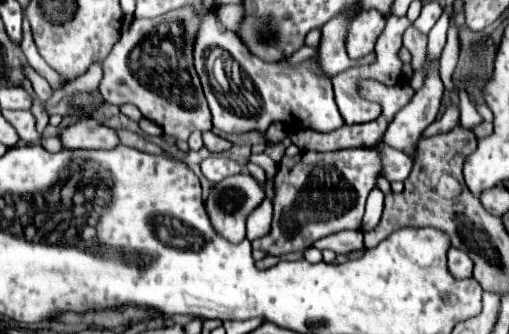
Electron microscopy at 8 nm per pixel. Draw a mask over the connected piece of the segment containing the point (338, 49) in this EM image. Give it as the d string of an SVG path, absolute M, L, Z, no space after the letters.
M337 17L337 21L329 21L325 29L321 29L321 43L317 51L319 67L325 77L333 77L349 67L359 67L359 65L371 65L375 61L375 53L369 53L363 59L351 61L351 57L345 53L345 21Z

